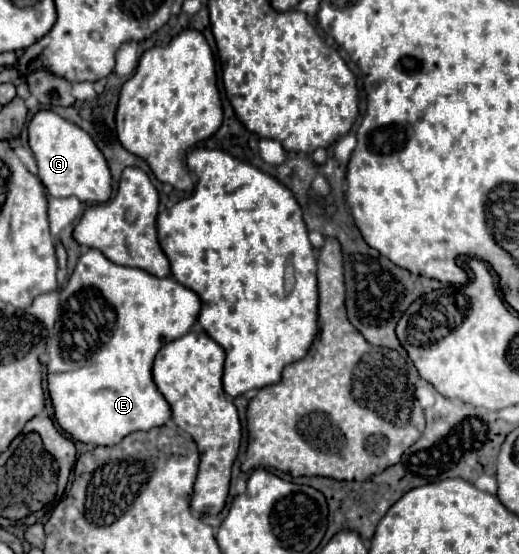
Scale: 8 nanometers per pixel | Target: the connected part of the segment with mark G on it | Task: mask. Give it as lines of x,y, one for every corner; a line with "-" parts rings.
40,110
28,124
28,142
38,162
38,178
52,196
76,196
82,202
106,202
112,194
112,176
94,140
76,124
52,110

